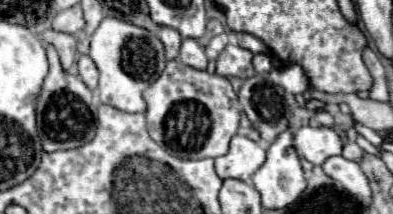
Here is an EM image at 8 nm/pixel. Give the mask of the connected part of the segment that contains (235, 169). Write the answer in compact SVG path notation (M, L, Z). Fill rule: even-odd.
M235 135L231 139L229 151L223 157L215 159L215 171L223 181L225 179L249 181L251 175L263 163L265 163L265 149L243 135Z

